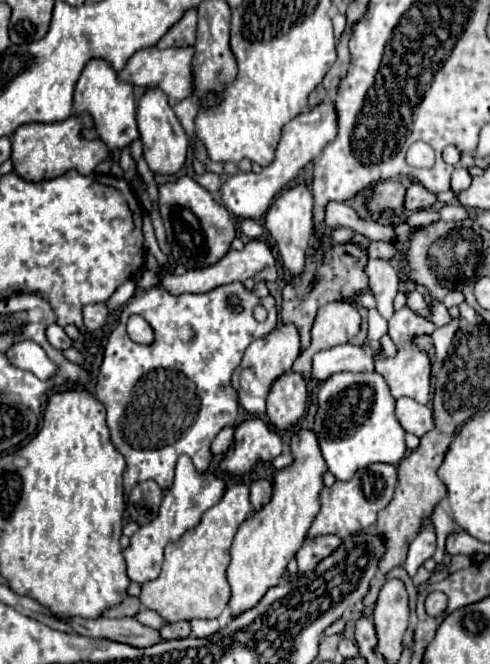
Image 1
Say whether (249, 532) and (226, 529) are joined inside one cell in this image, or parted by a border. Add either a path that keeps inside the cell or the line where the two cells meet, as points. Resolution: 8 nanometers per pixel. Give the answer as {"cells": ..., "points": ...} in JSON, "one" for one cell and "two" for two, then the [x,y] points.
{"cells":"two","points":[[229,606],[231,592],[230,585],[226,580],[226,570],[231,560],[230,548],[239,527],[255,511]]}

